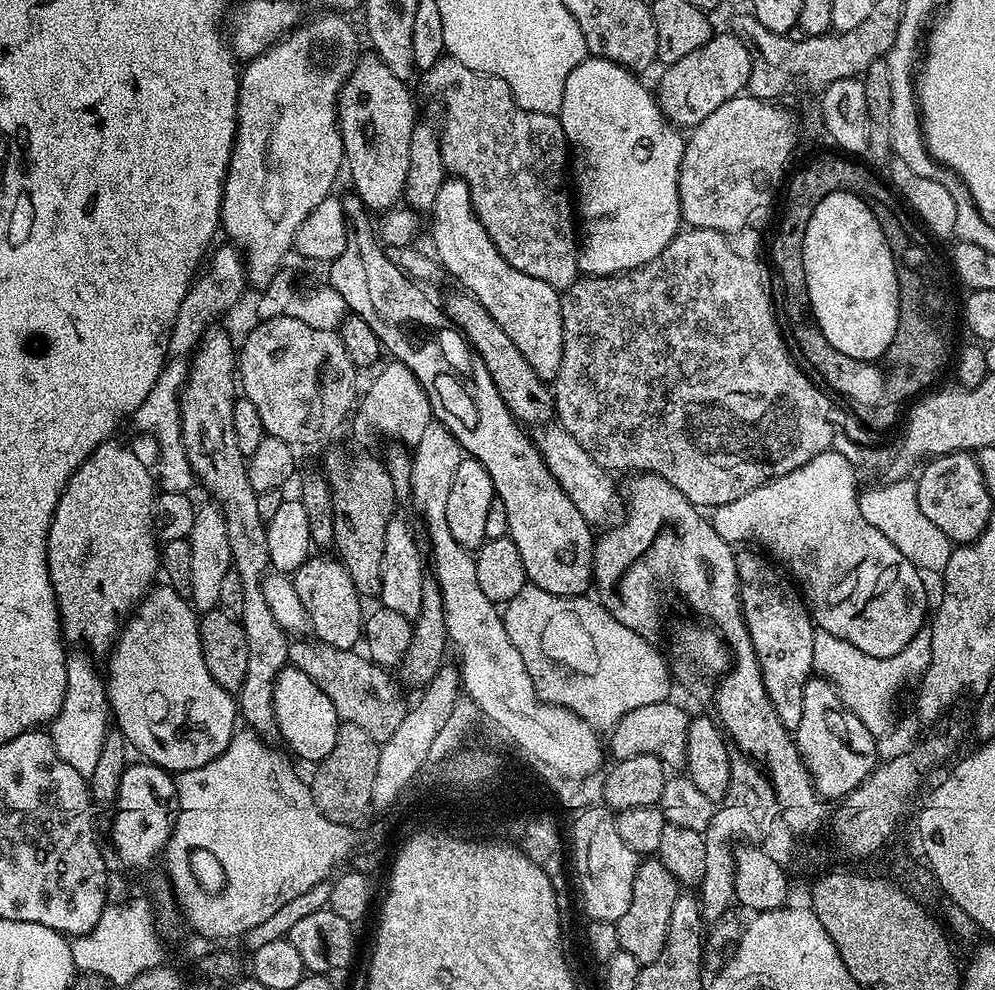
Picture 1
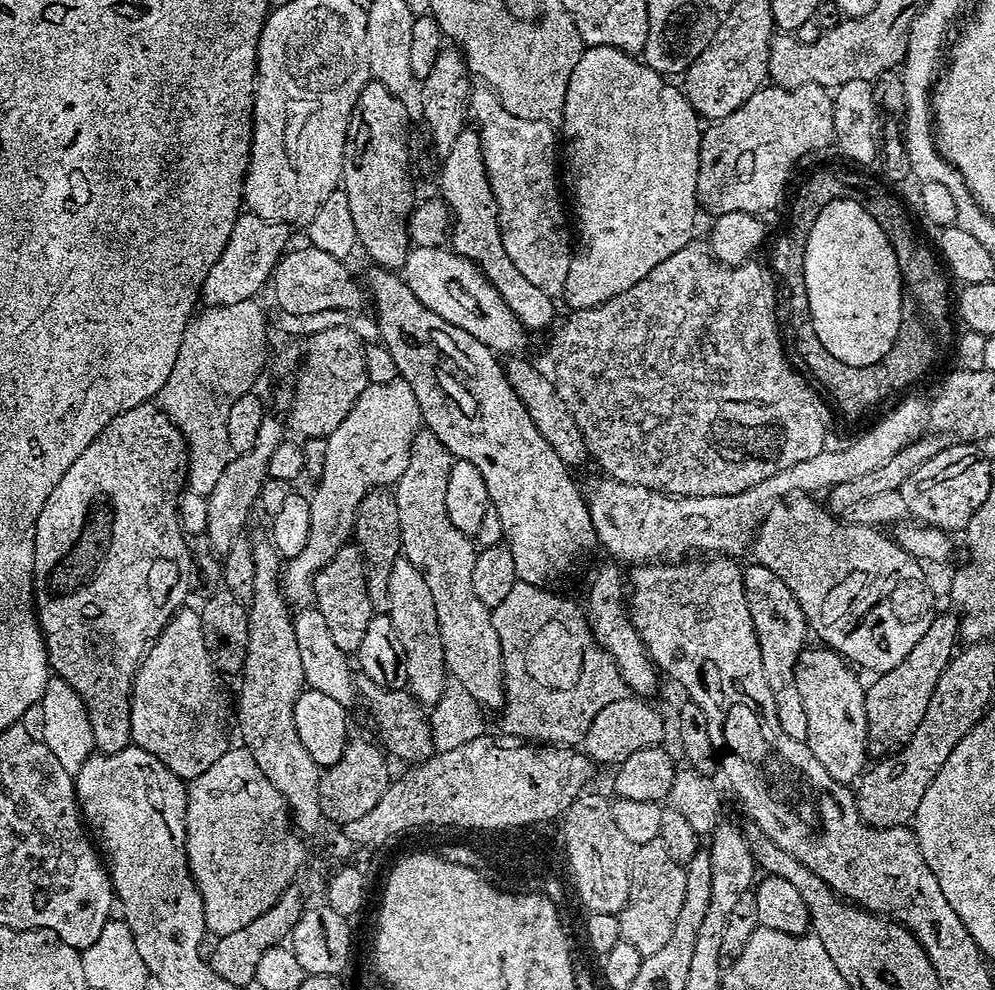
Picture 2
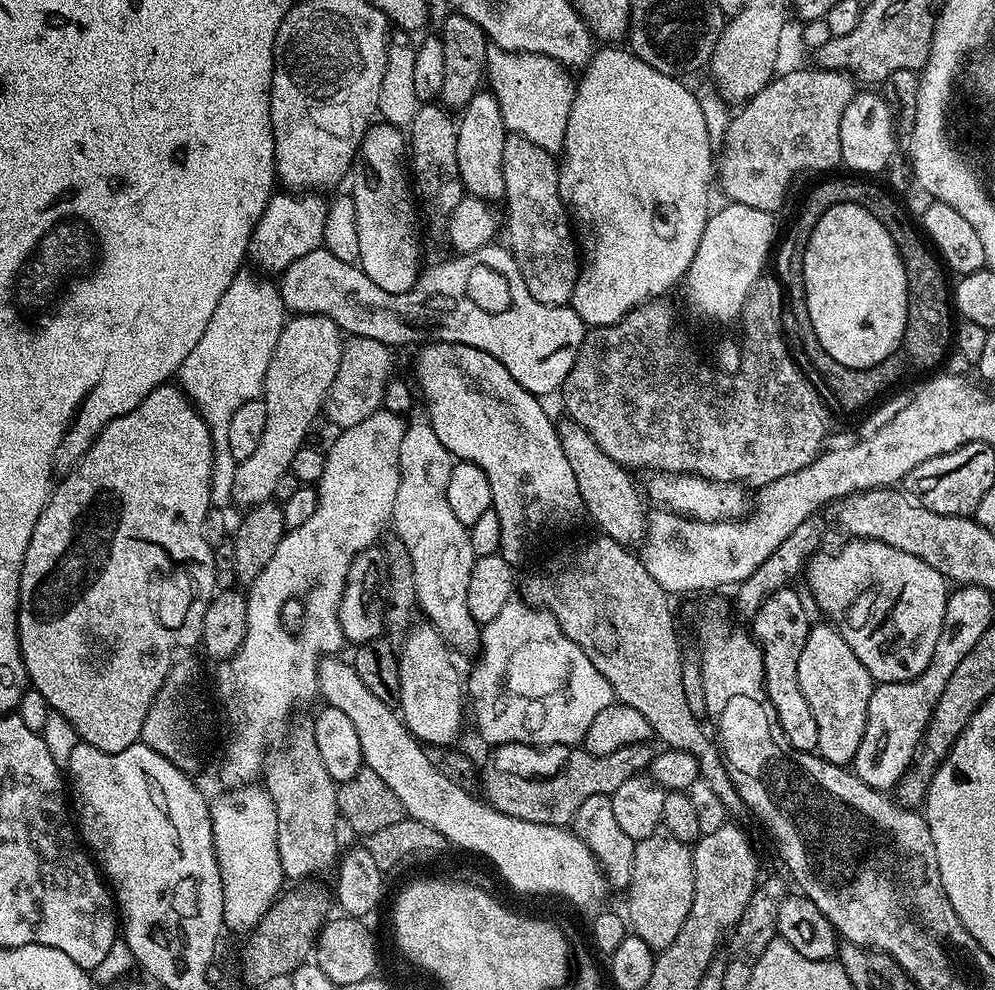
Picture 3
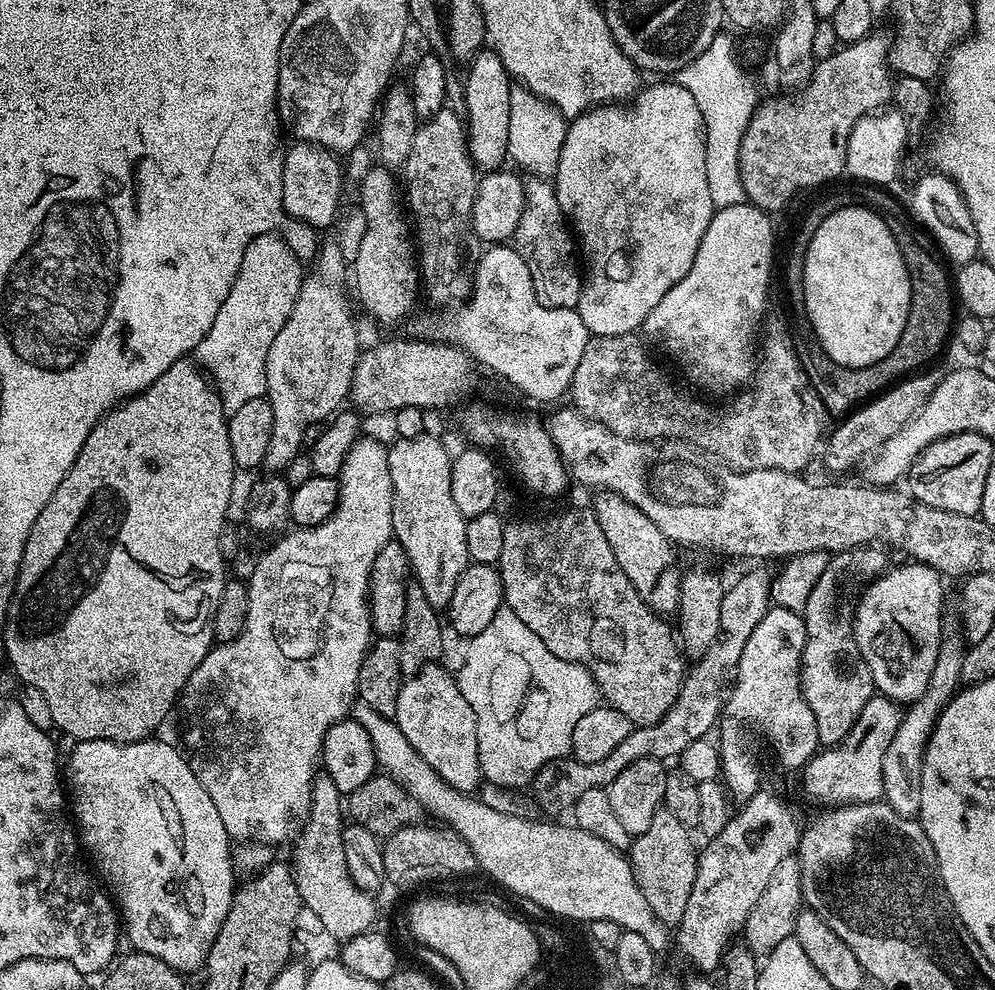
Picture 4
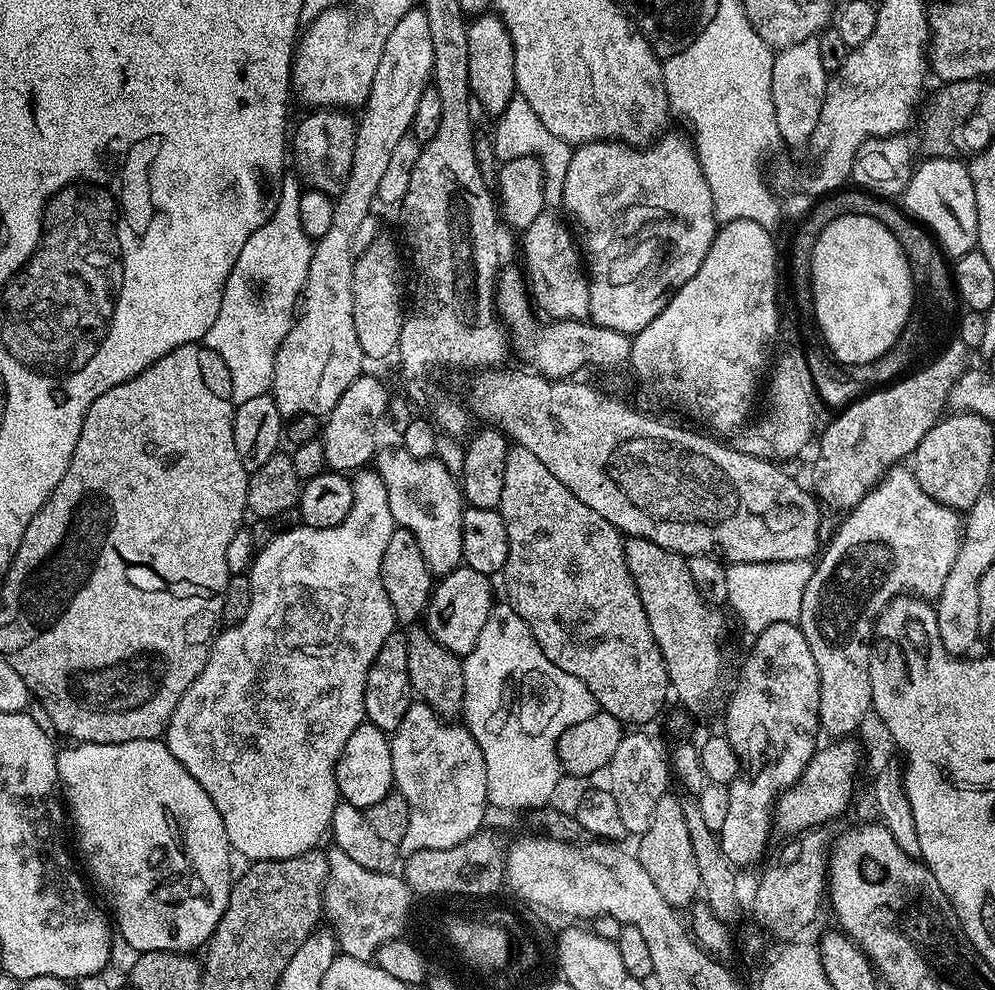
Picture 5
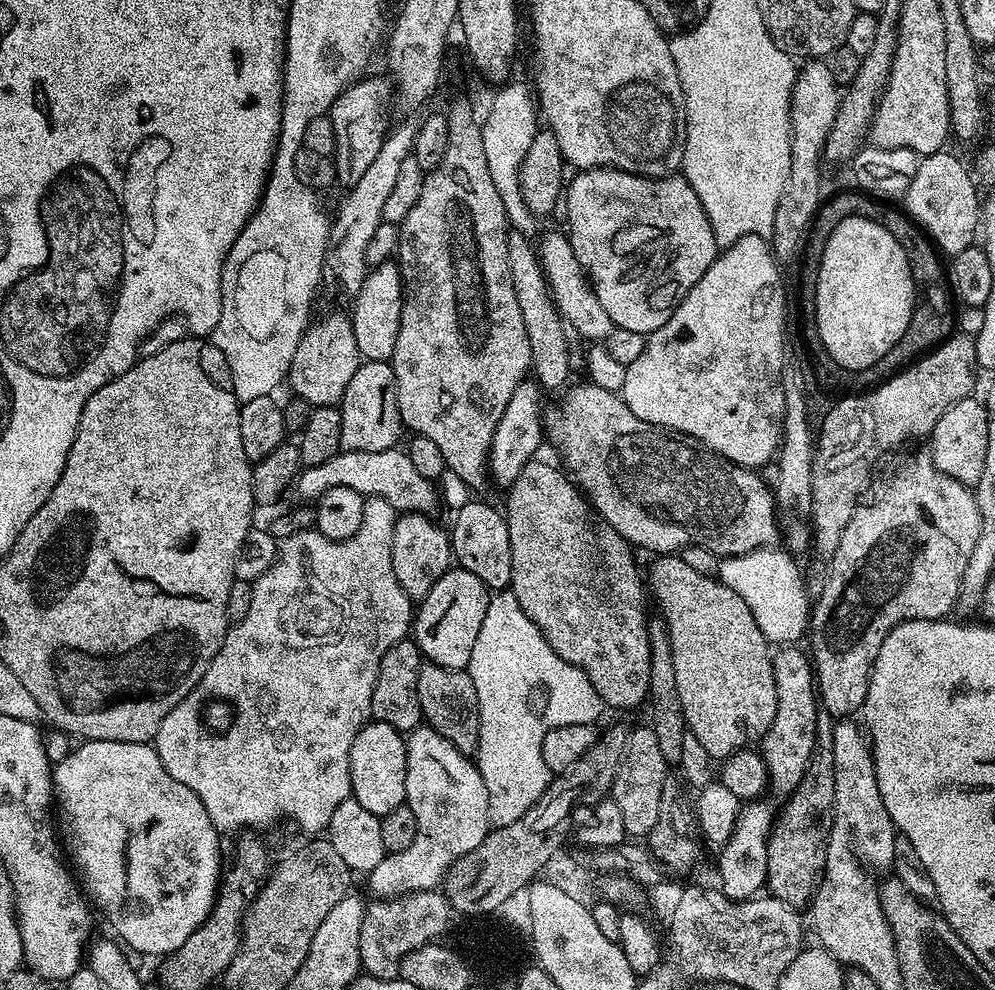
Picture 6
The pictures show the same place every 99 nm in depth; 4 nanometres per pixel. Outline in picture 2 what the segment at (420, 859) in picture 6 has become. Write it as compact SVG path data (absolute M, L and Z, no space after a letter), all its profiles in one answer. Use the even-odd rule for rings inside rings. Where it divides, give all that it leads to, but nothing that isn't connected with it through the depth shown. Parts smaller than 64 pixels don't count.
M403 558L394 562L394 570L390 572L390 606L386 615L392 619L396 631L396 642L408 675L407 687L422 705L436 706L443 698L446 679L438 610L434 610L434 598L430 586L426 586L426 578Z

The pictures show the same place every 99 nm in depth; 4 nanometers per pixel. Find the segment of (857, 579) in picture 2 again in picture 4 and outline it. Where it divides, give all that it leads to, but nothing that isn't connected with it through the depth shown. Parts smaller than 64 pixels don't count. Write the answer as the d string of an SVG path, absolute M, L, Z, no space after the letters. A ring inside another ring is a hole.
M907 562L889 567L880 576L859 593L852 625L854 638L858 642L858 650L868 663L875 691L882 696L889 696L897 702L908 702L914 694L925 692L930 682L930 669L936 661L936 645L942 631L940 624L940 603L944 600L944 588L940 585L941 573L930 566Z

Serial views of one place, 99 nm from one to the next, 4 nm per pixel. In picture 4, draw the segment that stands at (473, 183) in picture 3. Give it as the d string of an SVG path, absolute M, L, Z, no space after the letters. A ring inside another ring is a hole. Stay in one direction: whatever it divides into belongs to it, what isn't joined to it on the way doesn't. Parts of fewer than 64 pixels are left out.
M481 50L467 65L468 77L464 80L464 108L466 131L468 134L468 152L477 169L485 173L495 172L503 160L509 159L510 142L510 90L514 81L509 76L502 58L491 50Z

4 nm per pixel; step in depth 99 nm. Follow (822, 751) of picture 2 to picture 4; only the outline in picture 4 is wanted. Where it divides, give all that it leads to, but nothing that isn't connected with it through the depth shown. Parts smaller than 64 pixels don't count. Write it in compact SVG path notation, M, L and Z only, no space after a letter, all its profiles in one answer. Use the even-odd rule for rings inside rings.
M880 546L847 548L845 552L835 553L814 584L802 611L808 641L800 663L800 689L810 710L814 710L821 745L841 744L854 722L858 722L862 706L866 706L874 694L868 663L862 658L854 638L852 618L858 589L870 584L889 567L887 554Z

